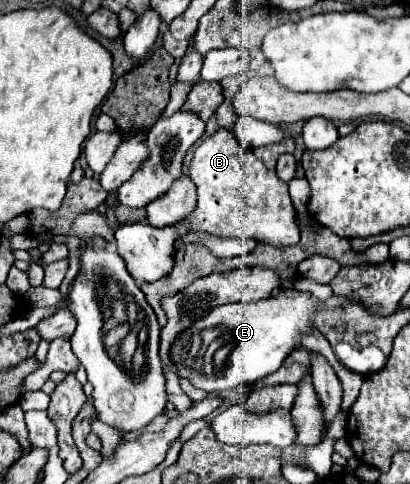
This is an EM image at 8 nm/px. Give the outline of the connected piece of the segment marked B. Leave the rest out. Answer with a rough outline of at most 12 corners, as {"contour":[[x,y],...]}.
{"contour":[[216,130],[192,154],[174,226],[298,244],[288,184]]}

